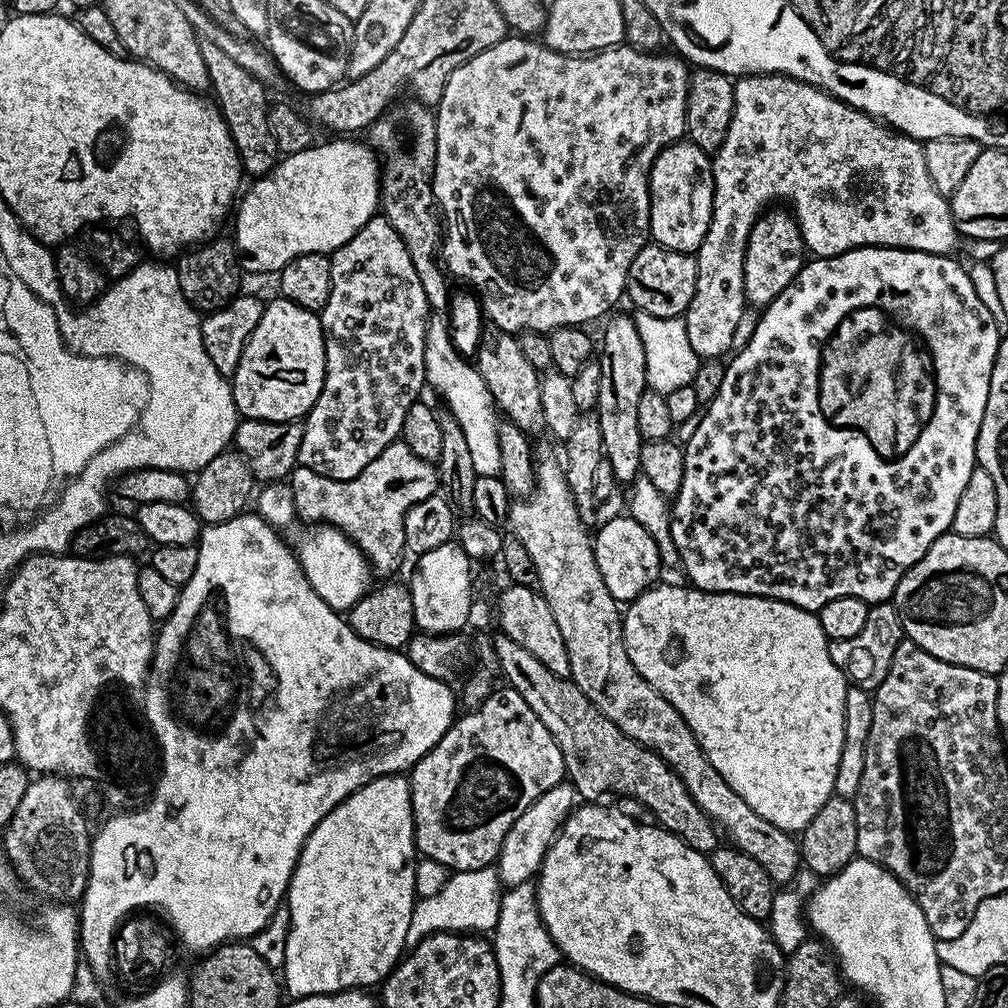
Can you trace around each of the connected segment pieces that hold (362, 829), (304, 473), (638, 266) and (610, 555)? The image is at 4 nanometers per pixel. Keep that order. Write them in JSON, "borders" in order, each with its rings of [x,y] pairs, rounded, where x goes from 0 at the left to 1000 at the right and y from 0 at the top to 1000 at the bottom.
{"borders":[[[[401,768],[392,770],[376,770],[366,778],[360,778],[353,786],[348,786],[304,831],[298,849],[294,852],[294,862],[290,874],[286,877],[284,900],[288,907],[288,923],[284,931],[284,950],[280,961],[280,976],[287,989],[311,988],[312,986],[331,986],[342,984],[348,980],[358,982],[368,981],[368,976],[376,977],[388,967],[398,951],[403,940],[403,927],[407,923],[409,914],[409,901],[413,898],[415,884],[413,885],[413,832],[411,831],[411,812],[409,811],[409,793],[407,792],[406,771]]],[[[390,438],[346,476],[323,474],[312,466],[290,465],[288,473],[290,497],[294,511],[310,522],[333,524],[352,538],[357,549],[365,555],[370,568],[385,573],[397,563],[403,553],[401,543],[401,515],[412,500],[434,491],[435,469],[432,459],[415,454],[400,438]]],[[[644,240],[625,260],[623,269],[622,297],[627,297],[628,307],[649,312],[649,315],[678,314],[690,291],[692,264],[689,253],[659,246]]],[[[624,510],[611,512],[597,520],[589,528],[591,557],[597,569],[597,577],[601,577],[601,585],[605,585],[612,597],[631,595],[656,574],[654,544],[646,530]]]]}

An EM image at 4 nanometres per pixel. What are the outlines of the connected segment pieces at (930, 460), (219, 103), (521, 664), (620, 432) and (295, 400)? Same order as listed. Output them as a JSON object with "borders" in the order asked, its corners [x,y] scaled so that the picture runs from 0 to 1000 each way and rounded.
{"borders":[[[[848,246],[830,254],[806,256],[799,261],[798,267],[790,274],[790,278],[784,284],[780,284],[780,288],[776,288],[776,292],[772,292],[772,296],[768,296],[768,300],[753,311],[744,339],[721,358],[716,375],[716,387],[712,387],[708,399],[704,399],[697,406],[698,414],[696,409],[693,416],[689,418],[690,426],[688,427],[683,440],[678,441],[679,478],[676,487],[672,488],[666,497],[665,503],[669,540],[675,551],[677,567],[687,574],[684,575],[686,582],[695,583],[697,587],[727,587],[737,591],[759,591],[808,608],[813,608],[813,603],[819,601],[819,597],[827,597],[827,593],[840,591],[860,595],[862,600],[881,597],[888,592],[893,574],[917,553],[919,546],[923,546],[923,542],[929,535],[943,525],[946,518],[946,505],[950,503],[950,494],[954,494],[954,486],[958,486],[958,478],[962,478],[962,470],[970,463],[968,454],[970,427],[974,423],[978,395],[982,391],[982,371],[986,367],[988,348],[994,336],[994,330],[990,327],[982,308],[974,304],[974,296],[970,296],[966,288],[966,280],[962,280],[960,266],[956,264],[952,266],[951,260],[944,257],[948,256],[943,253],[928,254],[922,250],[905,250],[902,246]]],[[[199,39],[200,62],[204,62],[204,73],[208,91],[214,94],[213,106],[217,107],[224,125],[228,129],[228,137],[232,137],[232,145],[238,154],[238,165],[247,176],[257,177],[266,174],[276,162],[276,152],[272,133],[268,133],[266,109],[268,106],[267,92],[260,81],[252,77],[252,73],[244,73],[232,58],[228,58],[212,46],[212,42]]],[[[499,629],[489,630],[488,637],[493,653],[496,655],[498,671],[504,674],[501,675],[503,682],[518,688],[518,692],[522,692],[522,700],[526,700],[526,704],[530,704],[530,708],[534,708],[534,712],[538,712],[538,720],[542,720],[542,724],[546,724],[550,736],[554,736],[554,740],[558,744],[563,773],[571,782],[571,789],[576,795],[598,795],[600,793],[598,790],[602,786],[612,786],[615,790],[628,790],[633,797],[640,798],[651,809],[650,816],[652,818],[667,825],[673,831],[683,834],[684,839],[688,843],[699,847],[705,847],[708,844],[712,839],[710,818],[695,804],[692,796],[688,796],[688,792],[685,790],[685,784],[681,784],[677,772],[673,772],[671,765],[652,746],[646,746],[641,740],[629,736],[629,732],[617,728],[617,724],[613,724],[613,720],[609,720],[609,716],[605,716],[605,712],[601,712],[597,708],[597,704],[593,704],[593,700],[589,700],[589,696],[585,696],[585,692],[581,692],[581,688],[577,688],[577,685],[573,685],[573,681],[568,675],[563,671],[550,669],[550,665],[546,665],[546,661],[538,661],[538,657],[534,657],[534,653],[530,653],[530,649],[526,649],[526,645],[518,645],[518,641],[514,641],[514,637],[510,637],[505,631]]],[[[608,313],[602,318],[599,325],[599,345],[597,341],[597,379],[595,380],[594,397],[591,400],[595,426],[597,427],[597,442],[599,443],[599,455],[604,456],[611,471],[612,477],[616,481],[623,482],[636,471],[635,455],[641,438],[633,427],[633,399],[637,396],[637,391],[643,385],[641,375],[641,347],[637,347],[637,334],[633,332],[633,323],[630,316],[624,313]]],[[[267,297],[263,301],[260,315],[256,323],[252,323],[252,331],[248,331],[240,347],[236,367],[228,374],[234,408],[244,417],[264,419],[298,417],[305,413],[312,403],[321,382],[321,328],[317,322],[316,313],[287,298],[273,297],[270,299]]]]}

